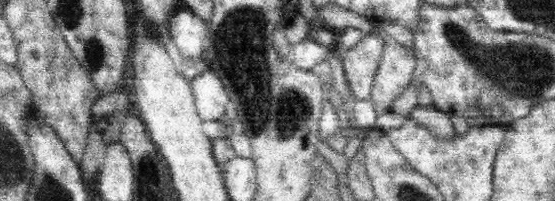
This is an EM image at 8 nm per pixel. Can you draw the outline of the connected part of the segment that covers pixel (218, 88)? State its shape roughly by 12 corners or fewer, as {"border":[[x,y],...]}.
{"border":[[205,70],[192,79],[204,122],[229,119],[229,96],[215,74]]}

